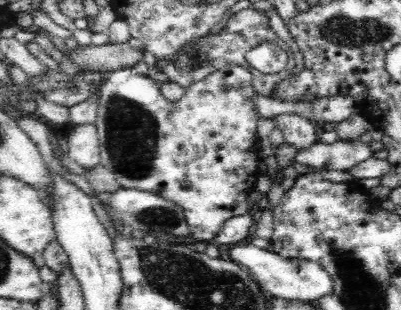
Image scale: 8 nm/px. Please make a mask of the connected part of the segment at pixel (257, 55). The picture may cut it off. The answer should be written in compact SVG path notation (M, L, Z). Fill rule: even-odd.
M264 42L249 50L245 59L254 72L264 74L280 72L288 64L287 52L272 42Z

